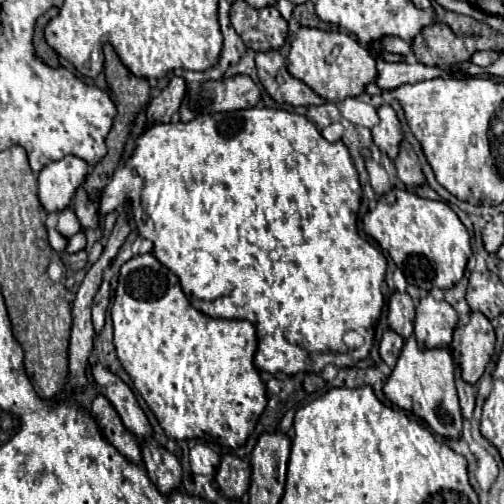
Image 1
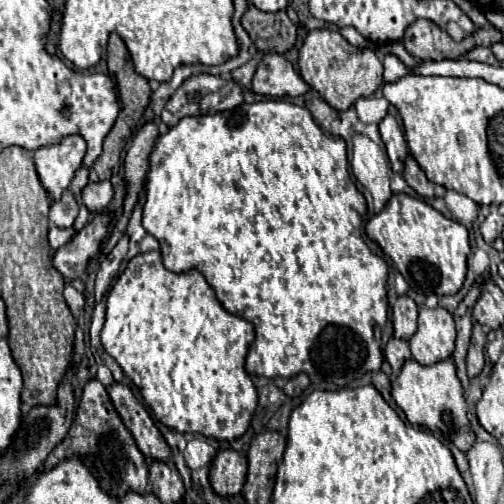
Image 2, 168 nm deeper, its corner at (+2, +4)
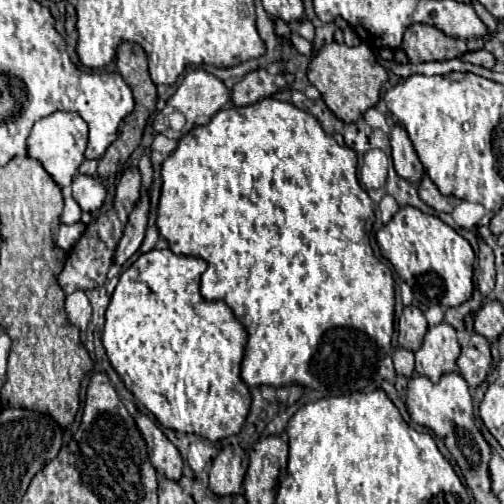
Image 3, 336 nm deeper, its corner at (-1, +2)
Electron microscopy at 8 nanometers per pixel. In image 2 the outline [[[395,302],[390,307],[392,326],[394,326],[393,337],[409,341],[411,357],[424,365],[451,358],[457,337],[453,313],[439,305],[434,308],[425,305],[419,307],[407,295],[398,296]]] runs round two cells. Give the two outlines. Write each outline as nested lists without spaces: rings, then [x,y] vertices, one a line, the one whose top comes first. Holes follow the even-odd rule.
[[[407,295],[398,296],[396,303],[390,307],[393,337],[400,340],[410,341],[417,329],[419,306]]]
[[[425,305],[420,306],[417,329],[409,341],[411,357],[414,358],[414,360],[417,360],[419,364],[424,365],[435,364],[435,362],[438,362],[439,360],[451,358],[455,347],[456,337],[457,331],[453,313],[439,305],[434,308]]]

